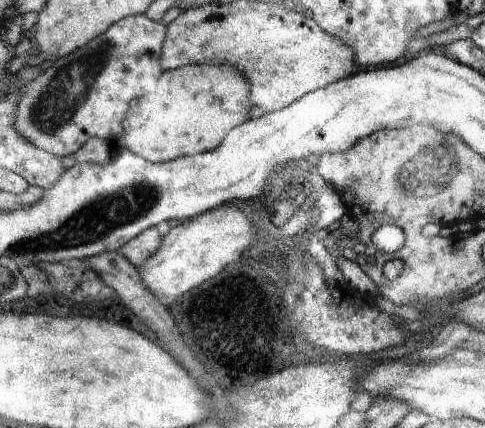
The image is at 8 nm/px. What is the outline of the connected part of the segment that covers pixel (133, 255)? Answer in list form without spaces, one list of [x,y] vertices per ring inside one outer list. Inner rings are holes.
[[[152,227],[144,230],[138,237],[132,238],[121,250],[124,255],[138,269],[160,248],[163,241],[163,229]]]

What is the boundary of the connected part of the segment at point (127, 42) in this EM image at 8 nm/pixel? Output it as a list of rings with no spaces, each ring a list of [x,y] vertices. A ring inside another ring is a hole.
[[[146,15],[121,18],[107,32],[96,36],[80,49],[60,57],[43,74],[24,86],[26,92],[16,104],[16,130],[36,148],[58,157],[76,153],[92,137],[116,141],[122,136],[122,116],[127,116],[130,100],[151,93],[164,74],[160,56],[166,40],[167,26],[159,21],[153,21]]]

